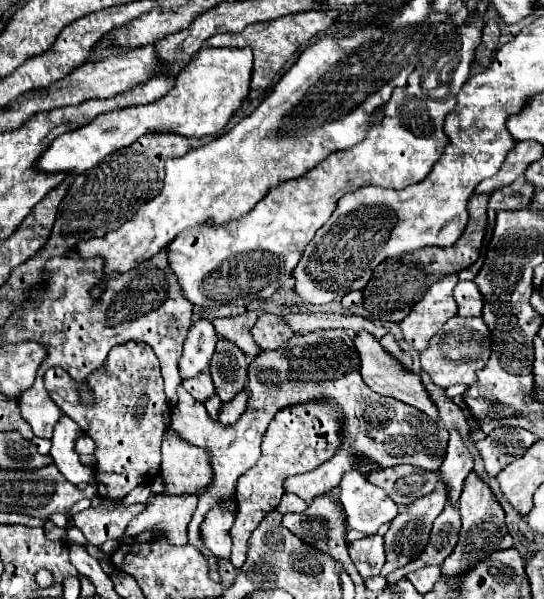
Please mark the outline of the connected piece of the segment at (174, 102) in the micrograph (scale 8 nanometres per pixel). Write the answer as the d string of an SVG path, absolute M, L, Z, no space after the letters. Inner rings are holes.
M201 48L179 72L173 90L163 98L143 106L105 112L87 126L55 138L51 148L37 160L37 166L43 172L71 170L73 174L81 174L119 148L131 146L147 132L175 132L187 138L215 136L227 126L227 122L237 114L241 104L249 96L251 72L251 48Z

